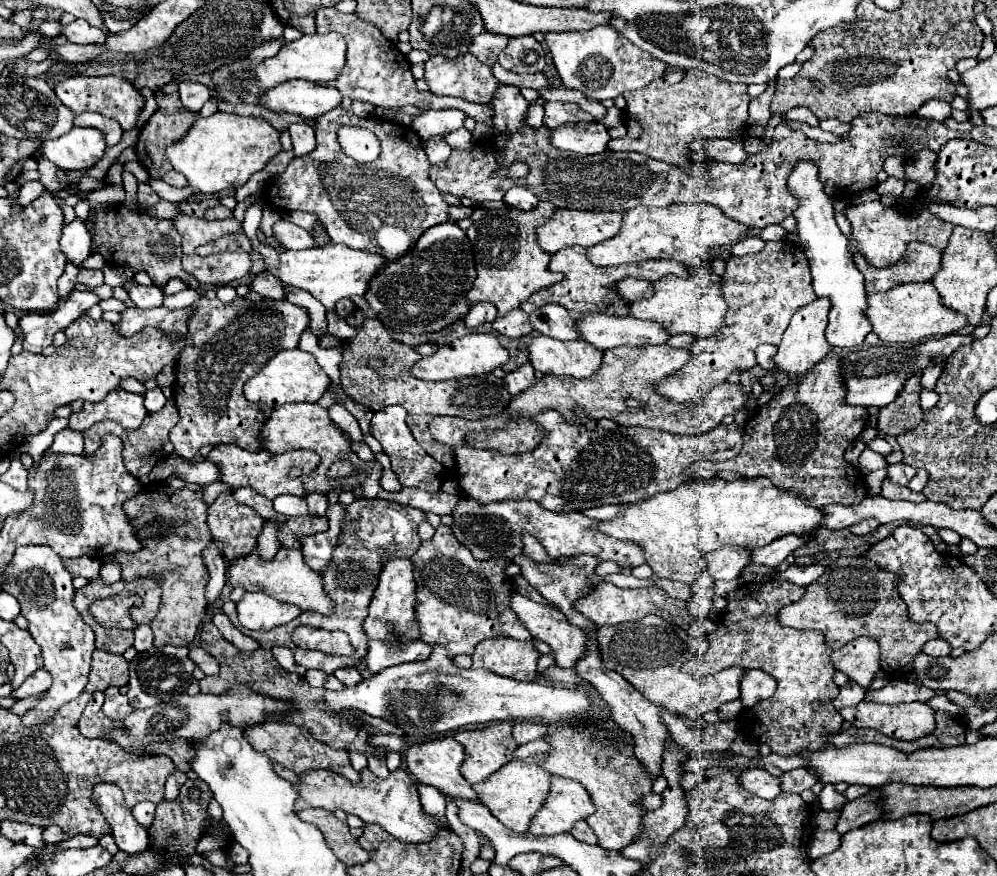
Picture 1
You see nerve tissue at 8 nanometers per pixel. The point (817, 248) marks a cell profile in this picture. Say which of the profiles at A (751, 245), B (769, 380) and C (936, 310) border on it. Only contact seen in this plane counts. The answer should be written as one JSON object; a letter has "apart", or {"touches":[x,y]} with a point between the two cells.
{"A":"apart","B":{"touches":[828,319]},"C":{"touches":[867,315]}}

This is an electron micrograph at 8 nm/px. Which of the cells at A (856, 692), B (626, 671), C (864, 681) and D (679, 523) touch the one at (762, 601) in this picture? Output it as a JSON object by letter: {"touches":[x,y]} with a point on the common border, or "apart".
{"A":{"touches":[834,698]},"B":{"touches":[731,666]},"C":{"touches":[831,661]},"D":"apart"}

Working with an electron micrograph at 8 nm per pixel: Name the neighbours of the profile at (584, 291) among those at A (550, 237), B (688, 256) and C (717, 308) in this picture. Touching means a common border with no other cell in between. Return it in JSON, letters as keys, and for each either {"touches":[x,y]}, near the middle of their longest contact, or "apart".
{"A":{"touches":[570,246]},"B":{"touches":[636,262]},"C":{"touches":[675,274]}}

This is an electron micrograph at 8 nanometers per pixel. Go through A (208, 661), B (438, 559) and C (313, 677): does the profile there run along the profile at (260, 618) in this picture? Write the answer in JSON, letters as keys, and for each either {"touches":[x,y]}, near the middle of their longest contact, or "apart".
{"A":"apart","B":"apart","C":"apart"}

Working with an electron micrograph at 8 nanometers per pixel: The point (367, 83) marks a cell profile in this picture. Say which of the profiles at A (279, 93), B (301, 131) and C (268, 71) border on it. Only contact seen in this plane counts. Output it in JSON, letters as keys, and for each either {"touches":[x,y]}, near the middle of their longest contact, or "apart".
{"A":{"touches":[336,90]},"B":"apart","C":{"touches":[346,49]}}

